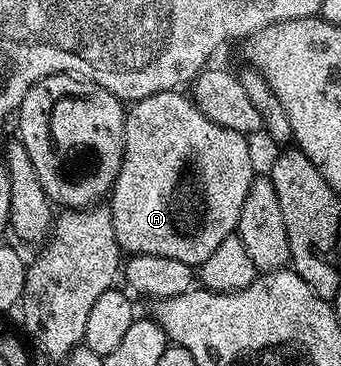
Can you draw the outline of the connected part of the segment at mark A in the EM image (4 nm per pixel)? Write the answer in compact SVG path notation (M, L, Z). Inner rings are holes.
M171 91L148 95L144 99L133 102L126 109L126 126L124 127L124 155L120 163L118 178L114 180L114 188L108 197L110 214L112 215L112 227L116 227L116 243L121 247L123 254L133 255L164 255L168 259L180 259L180 263L188 263L191 267L200 267L204 259L224 243L238 228L241 207L248 196L248 189L256 176L254 165L248 151L248 141L243 134L232 131L228 127L220 127L220 123L212 123L185 92Z

